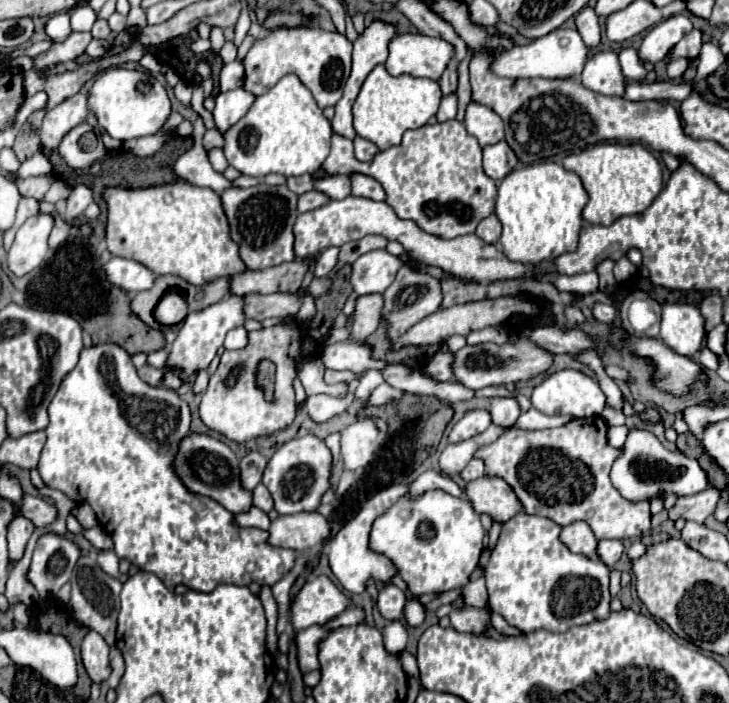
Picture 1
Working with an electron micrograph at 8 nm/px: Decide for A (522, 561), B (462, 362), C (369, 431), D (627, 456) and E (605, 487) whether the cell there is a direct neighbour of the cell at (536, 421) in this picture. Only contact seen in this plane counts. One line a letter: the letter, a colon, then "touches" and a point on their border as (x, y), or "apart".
A: apart
B: apart
C: apart
D: apart
E: touches (541, 429)

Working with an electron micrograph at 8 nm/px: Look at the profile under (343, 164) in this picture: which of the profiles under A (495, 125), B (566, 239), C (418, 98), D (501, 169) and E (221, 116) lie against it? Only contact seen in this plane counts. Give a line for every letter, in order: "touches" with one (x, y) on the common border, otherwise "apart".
A: touches (472, 135)
B: touches (496, 197)
C: touches (402, 136)
D: touches (483, 169)
E: apart

